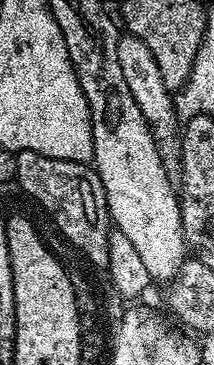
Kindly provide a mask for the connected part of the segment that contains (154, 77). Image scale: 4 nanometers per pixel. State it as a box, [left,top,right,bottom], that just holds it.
[118,35,182,176]

